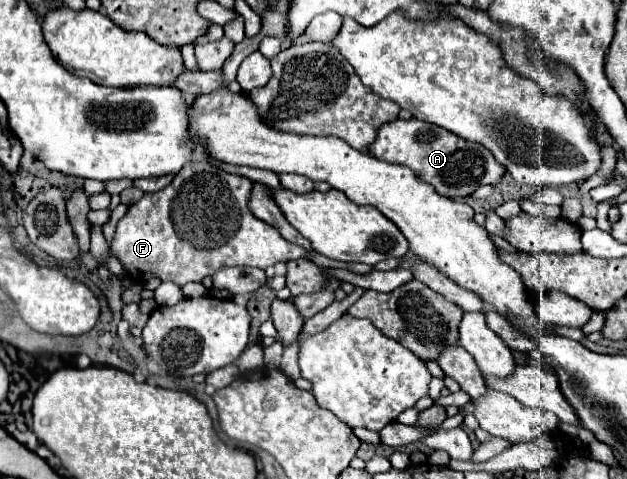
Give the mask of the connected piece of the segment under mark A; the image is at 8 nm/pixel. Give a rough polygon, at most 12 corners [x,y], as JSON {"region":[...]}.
{"region":[[417,118],[383,124],[369,152],[445,198],[497,184],[491,152]]}

